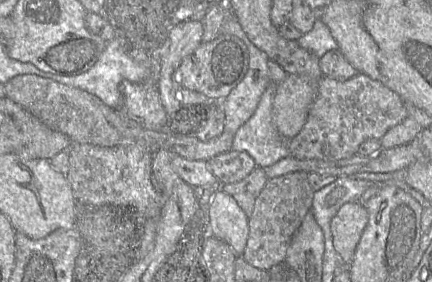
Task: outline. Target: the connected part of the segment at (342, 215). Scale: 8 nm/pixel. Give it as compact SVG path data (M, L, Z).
M360 202L345 203L331 220L333 246L347 266L353 261L368 220L368 211Z

